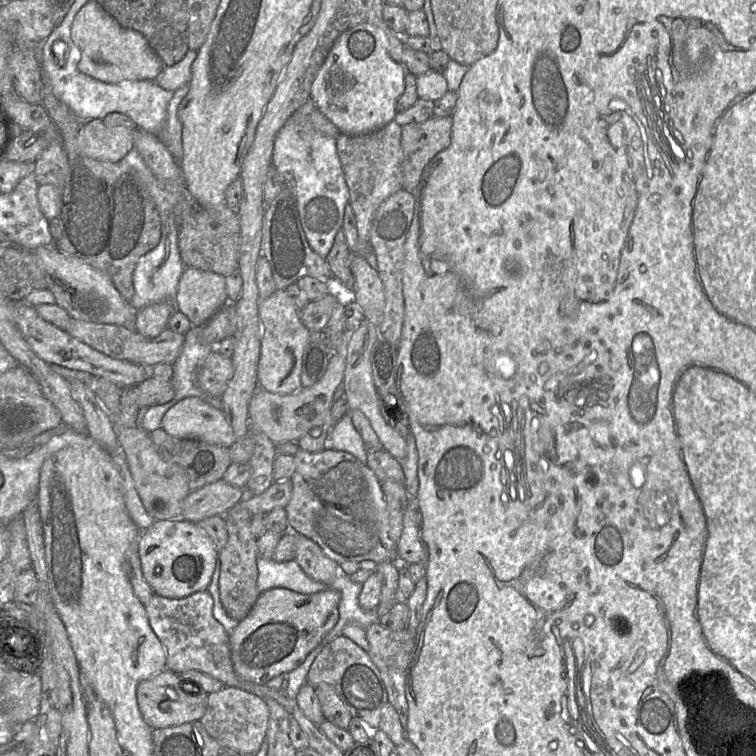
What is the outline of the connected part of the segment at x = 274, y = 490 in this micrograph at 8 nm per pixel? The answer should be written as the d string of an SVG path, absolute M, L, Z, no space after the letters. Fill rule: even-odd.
M291 480L274 481L264 493L239 503L252 515L269 513L275 508L285 508L292 497L292 490Z

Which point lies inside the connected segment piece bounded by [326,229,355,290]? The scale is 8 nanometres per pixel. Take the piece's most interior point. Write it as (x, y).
(339, 258)

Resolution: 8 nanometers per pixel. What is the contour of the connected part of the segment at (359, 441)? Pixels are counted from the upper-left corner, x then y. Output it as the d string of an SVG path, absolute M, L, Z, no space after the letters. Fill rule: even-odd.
M345 414L330 430L328 447L352 454L362 463L367 464L367 447L361 435L353 425L349 414Z

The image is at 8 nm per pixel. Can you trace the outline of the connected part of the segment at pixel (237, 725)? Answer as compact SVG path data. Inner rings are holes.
M236 687L208 694L207 710L200 722L217 742L241 755L256 754L265 740L269 709L264 699Z

